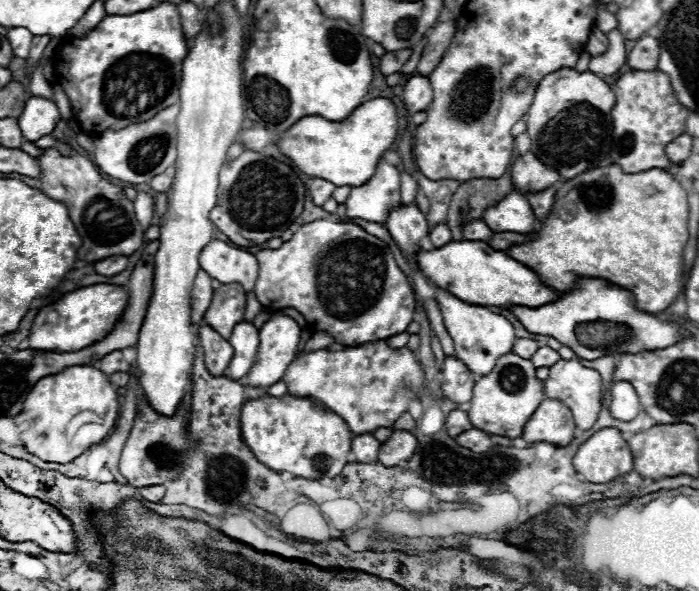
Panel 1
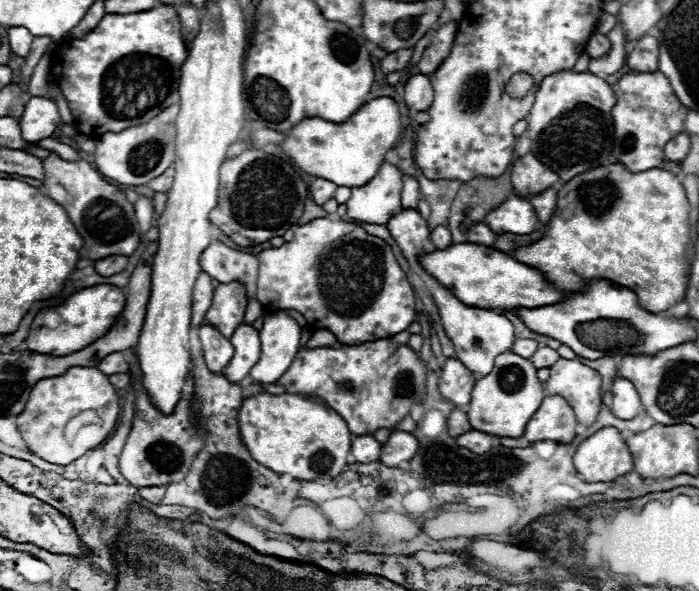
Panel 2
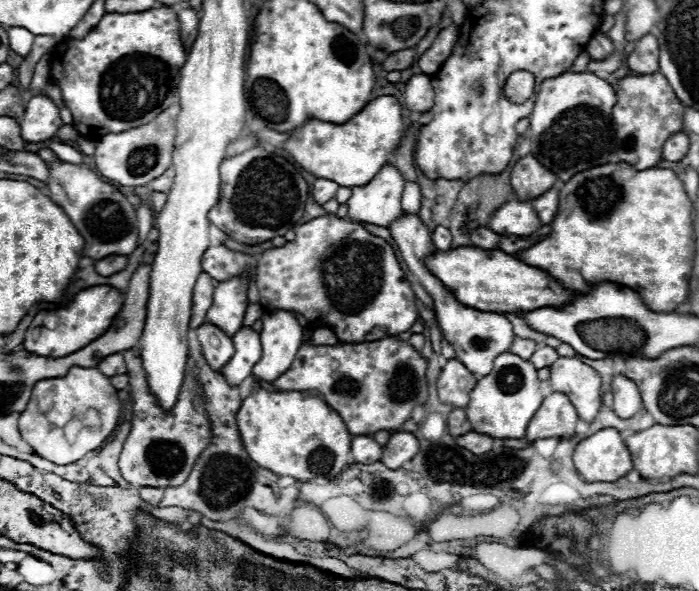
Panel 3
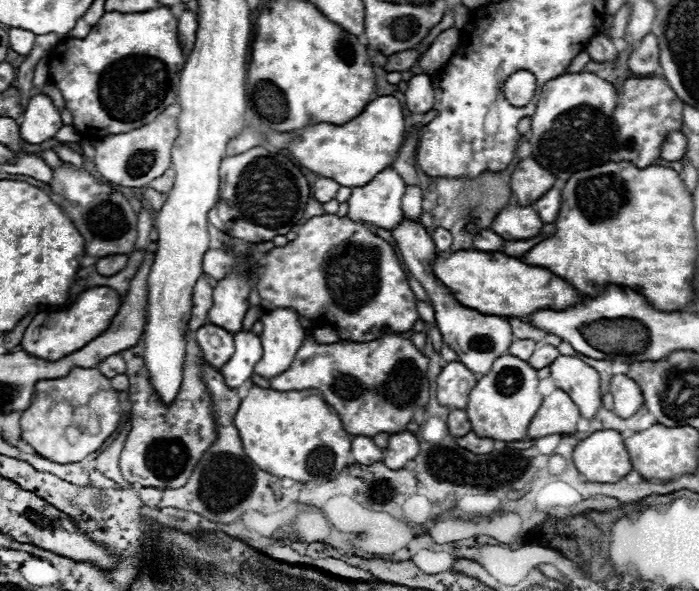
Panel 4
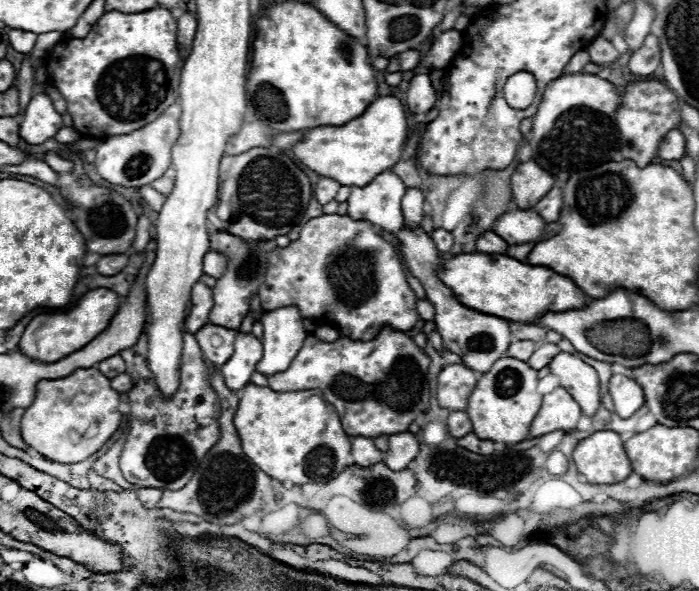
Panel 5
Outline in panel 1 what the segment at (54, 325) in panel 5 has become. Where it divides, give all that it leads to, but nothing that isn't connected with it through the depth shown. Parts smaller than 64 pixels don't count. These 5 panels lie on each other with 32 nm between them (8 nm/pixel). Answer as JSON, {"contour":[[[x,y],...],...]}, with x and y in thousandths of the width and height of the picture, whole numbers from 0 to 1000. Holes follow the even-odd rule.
{"contour":[[[137,481],[94,494],[54,528],[43,562],[43,585],[52,585],[52,592],[117,592],[155,569],[180,518],[183,491],[169,481]]]}

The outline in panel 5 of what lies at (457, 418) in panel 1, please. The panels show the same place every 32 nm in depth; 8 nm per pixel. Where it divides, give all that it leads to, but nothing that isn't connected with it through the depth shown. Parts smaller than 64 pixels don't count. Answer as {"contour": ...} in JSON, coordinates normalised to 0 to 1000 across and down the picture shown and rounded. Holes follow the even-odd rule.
{"contour":[[[652,694],[644,697],[641,704],[641,728],[649,741],[661,741],[664,734],[675,731],[675,714],[670,711],[670,701],[664,694]]]}

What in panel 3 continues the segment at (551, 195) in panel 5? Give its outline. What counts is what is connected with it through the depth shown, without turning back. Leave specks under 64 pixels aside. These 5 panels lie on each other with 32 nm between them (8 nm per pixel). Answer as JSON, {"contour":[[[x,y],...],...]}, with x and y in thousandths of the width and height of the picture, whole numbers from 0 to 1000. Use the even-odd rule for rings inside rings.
{"contour":[[[795,318],[781,321],[778,328],[773,328],[770,335],[761,338],[761,349],[770,359],[773,376],[775,379],[787,379],[793,362],[795,362],[795,352],[798,352],[798,321]]]}

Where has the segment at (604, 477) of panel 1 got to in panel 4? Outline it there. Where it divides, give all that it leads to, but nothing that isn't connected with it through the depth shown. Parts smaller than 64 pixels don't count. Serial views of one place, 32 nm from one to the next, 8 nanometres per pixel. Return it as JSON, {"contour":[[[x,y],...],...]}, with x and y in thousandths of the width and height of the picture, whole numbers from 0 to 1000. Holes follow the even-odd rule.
{"contour":[[[856,728],[821,761],[821,785],[841,816],[884,816],[904,799],[901,772],[881,728]]]}

